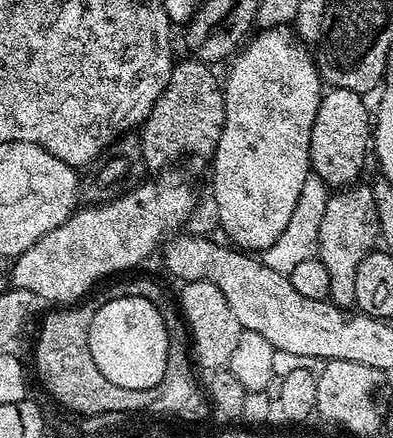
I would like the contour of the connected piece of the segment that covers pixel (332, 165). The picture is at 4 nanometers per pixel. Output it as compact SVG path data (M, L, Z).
M330 88L316 110L310 138L310 171L319 176L327 189L341 190L353 185L366 164L372 148L372 112L366 109L363 93Z

